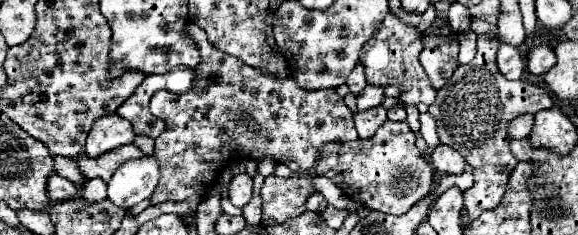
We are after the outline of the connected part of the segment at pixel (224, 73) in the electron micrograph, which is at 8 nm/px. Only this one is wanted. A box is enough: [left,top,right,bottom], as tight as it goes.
[150,24,358,204]

